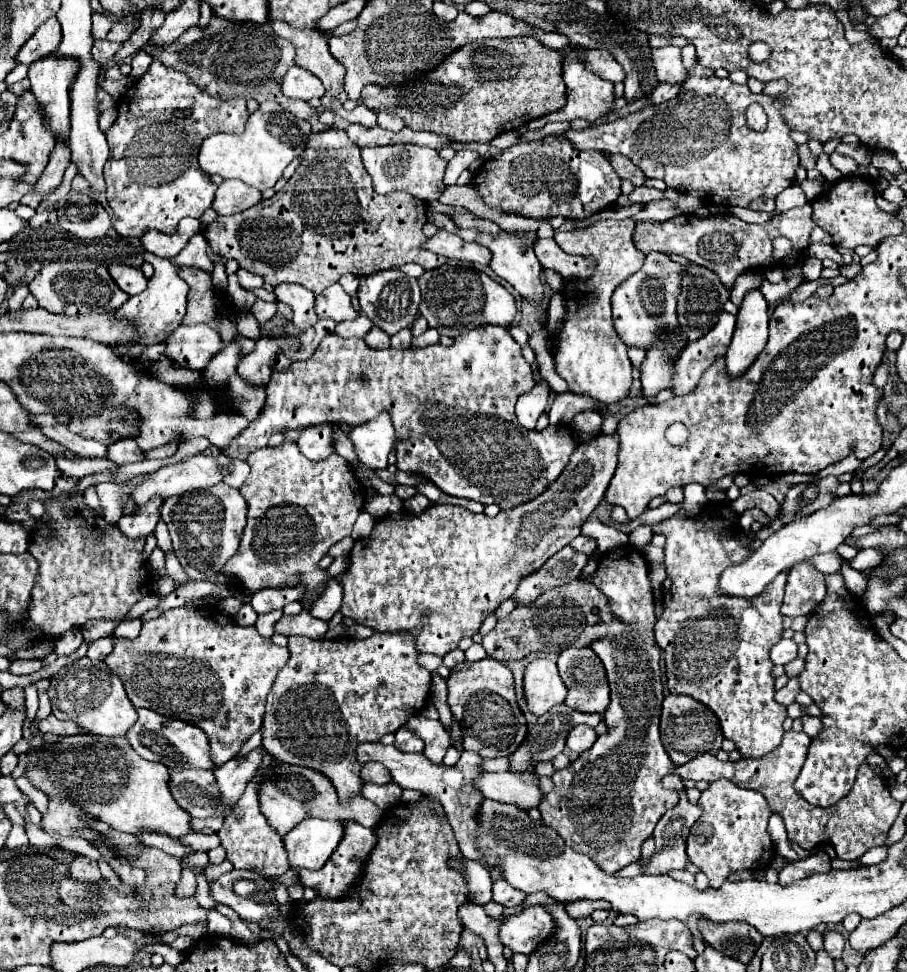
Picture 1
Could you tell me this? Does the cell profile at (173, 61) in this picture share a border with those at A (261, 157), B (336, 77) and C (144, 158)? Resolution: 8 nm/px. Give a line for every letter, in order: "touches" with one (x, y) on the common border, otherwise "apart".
A: touches (294, 115)
B: touches (284, 38)
C: touches (195, 84)

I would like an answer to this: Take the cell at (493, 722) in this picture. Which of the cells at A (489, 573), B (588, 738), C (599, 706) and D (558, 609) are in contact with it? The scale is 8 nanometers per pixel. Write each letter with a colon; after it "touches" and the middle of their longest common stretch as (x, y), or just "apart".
A: apart
B: apart
C: apart
D: touches (496, 659)

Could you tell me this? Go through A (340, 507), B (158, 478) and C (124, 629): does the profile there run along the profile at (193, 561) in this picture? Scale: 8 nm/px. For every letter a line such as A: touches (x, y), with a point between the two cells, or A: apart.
A: touches (243, 530)
B: touches (193, 490)
C: apart

